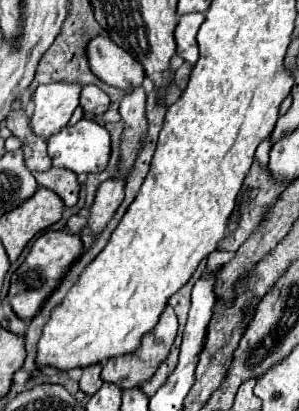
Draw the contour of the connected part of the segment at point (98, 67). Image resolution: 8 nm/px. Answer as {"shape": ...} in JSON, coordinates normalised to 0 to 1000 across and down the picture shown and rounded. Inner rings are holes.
{"shape":[[[324,88],[291,112],[304,170],[331,195],[398,219],[445,219],[485,195],[478,161],[385,102]]]}

